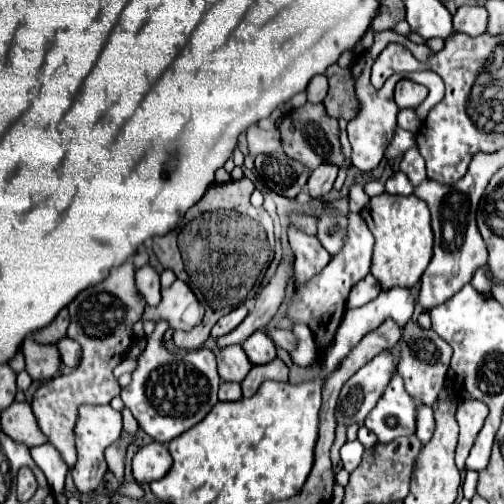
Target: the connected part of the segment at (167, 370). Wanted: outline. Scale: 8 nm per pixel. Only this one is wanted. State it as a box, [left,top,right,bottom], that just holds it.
[121,321,219,443]

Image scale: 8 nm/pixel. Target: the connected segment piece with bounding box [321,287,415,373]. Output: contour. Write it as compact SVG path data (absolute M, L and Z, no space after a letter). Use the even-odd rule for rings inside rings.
M391 287L391 289L387 289L387 291L381 291L379 297L375 297L371 303L365 303L365 305L359 307L359 309L347 309L347 311L345 311L345 317L343 317L343 321L341 321L337 333L335 333L335 339L333 339L331 347L323 353L325 361L321 361L321 373L331 373L331 371L341 363L341 359L351 351L351 347L355 347L355 343L359 343L365 333L377 329L387 317L395 319L395 321L399 323L400 329L402 329L403 325L405 325L405 323L411 319L411 315L413 315L413 305L415 305L415 297L413 297L411 289Z

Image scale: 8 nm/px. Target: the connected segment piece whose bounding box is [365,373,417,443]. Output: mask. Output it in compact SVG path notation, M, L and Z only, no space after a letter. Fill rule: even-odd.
M399 373L391 375L375 411L367 415L365 427L379 437L379 443L387 443L401 435L415 433L415 399L405 391Z

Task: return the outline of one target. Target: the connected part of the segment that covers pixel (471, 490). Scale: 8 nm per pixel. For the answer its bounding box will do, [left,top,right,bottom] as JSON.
[463,470,477,500]

